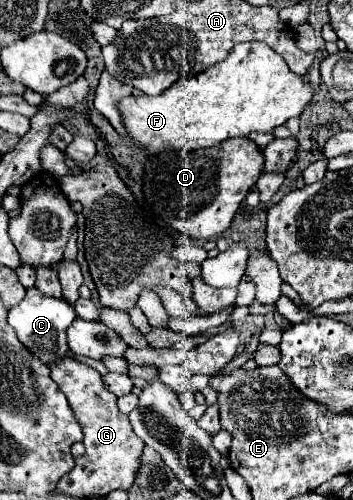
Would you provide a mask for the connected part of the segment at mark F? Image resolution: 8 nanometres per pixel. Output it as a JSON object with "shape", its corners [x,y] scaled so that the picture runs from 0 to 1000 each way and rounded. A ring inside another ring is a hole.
{"shape":[[[697,82],[674,86],[635,122],[567,142],[561,150],[487,166],[487,174],[459,190],[442,194],[368,190],[334,206],[334,218],[346,222],[346,238],[380,286],[402,290],[425,306],[476,298],[550,302],[606,294],[652,274],[697,274],[714,262],[765,266],[776,254],[805,250],[822,234],[844,234],[873,214],[884,194],[890,194],[884,166],[867,154],[822,142],[810,122],[776,98],[765,98],[742,82]]]}

